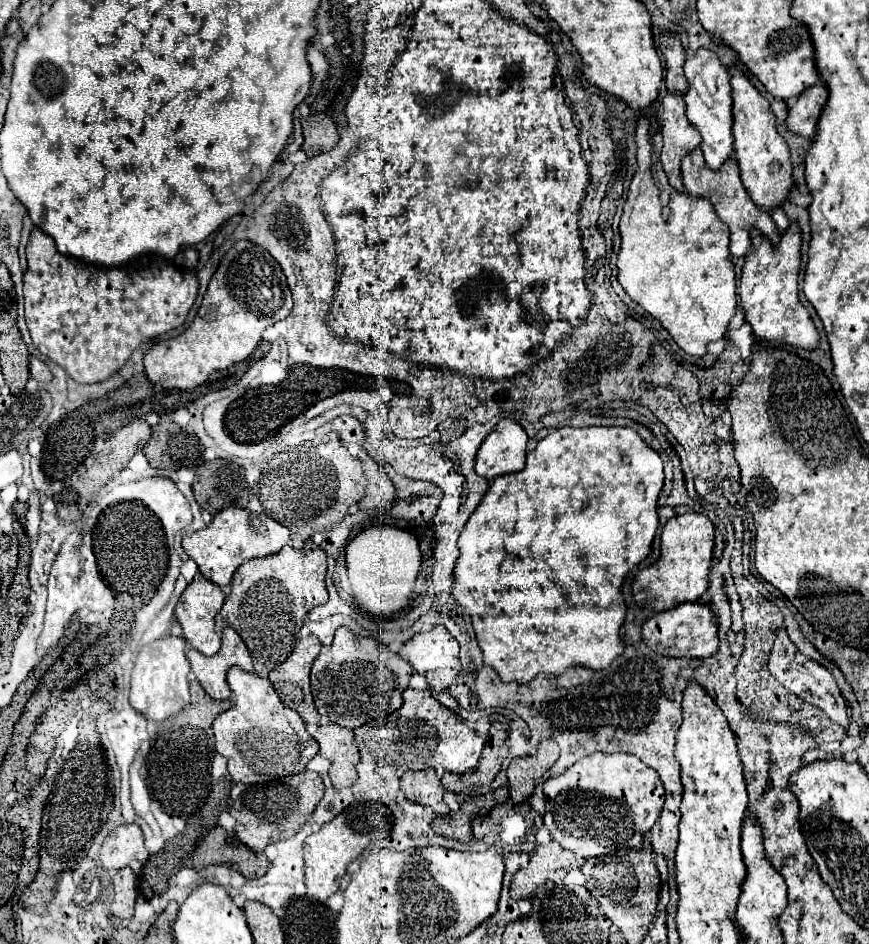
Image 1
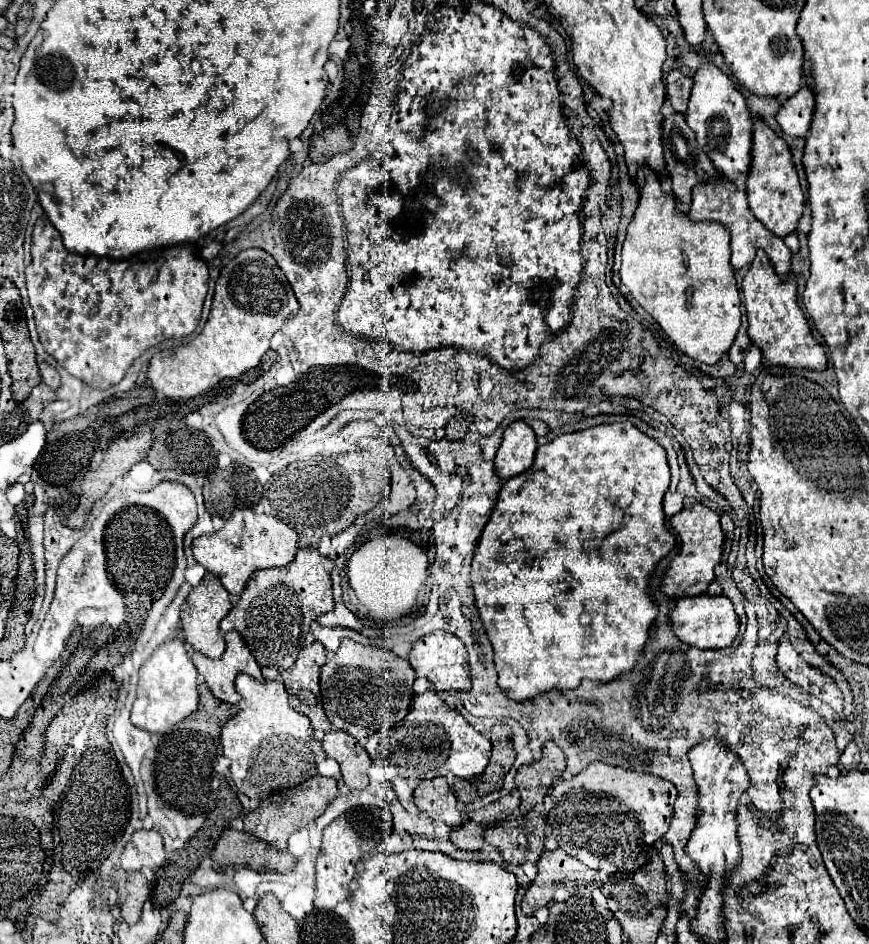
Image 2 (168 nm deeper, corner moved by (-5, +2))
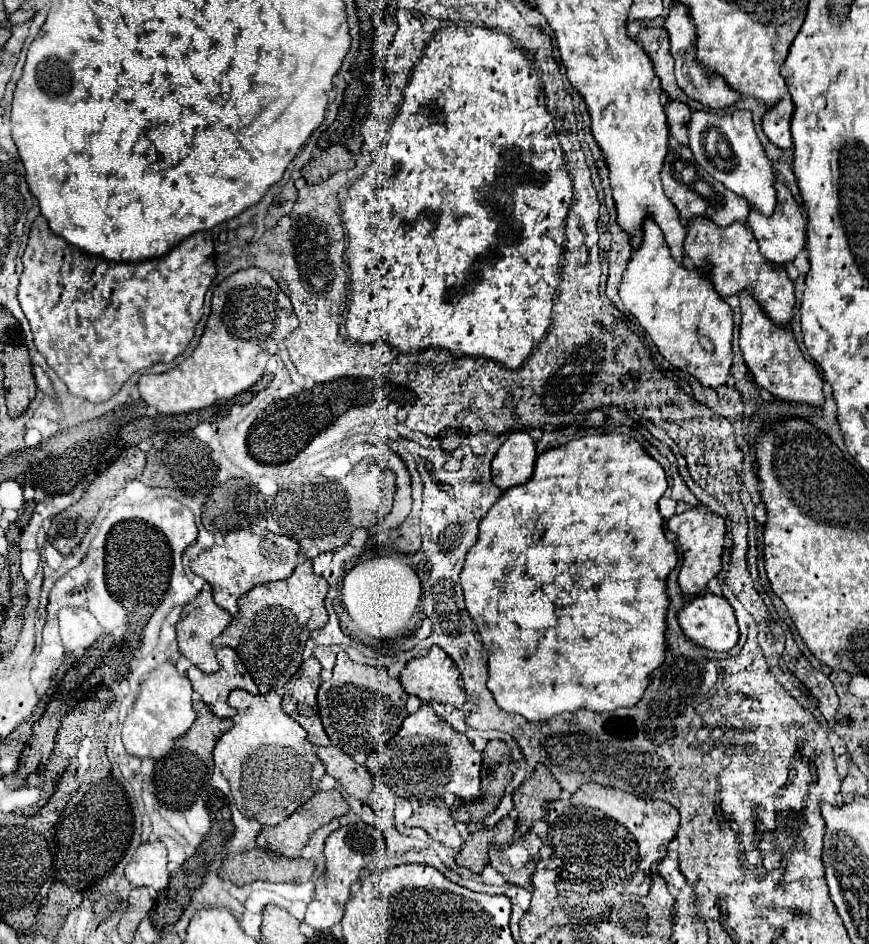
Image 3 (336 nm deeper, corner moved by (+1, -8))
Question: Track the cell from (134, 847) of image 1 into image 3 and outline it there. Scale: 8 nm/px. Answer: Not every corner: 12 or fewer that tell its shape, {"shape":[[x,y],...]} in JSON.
{"shape":[[163,843],[137,847],[125,877],[133,887],[167,887]]}

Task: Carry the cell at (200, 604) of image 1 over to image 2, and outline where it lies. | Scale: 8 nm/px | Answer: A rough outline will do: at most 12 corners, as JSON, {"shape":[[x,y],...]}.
{"shape":[[205,573],[181,605],[185,641],[219,659],[229,593]]}

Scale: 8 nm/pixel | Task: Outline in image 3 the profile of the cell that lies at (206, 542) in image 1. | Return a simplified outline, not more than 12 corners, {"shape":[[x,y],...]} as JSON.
{"shape":[[263,509],[191,561],[231,615],[259,583],[289,577],[299,547]]}

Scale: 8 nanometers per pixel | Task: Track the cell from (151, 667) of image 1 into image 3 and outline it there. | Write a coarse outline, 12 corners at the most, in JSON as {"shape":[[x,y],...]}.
{"shape":[[171,661],[143,683],[123,723],[131,755],[163,757],[195,721]]}

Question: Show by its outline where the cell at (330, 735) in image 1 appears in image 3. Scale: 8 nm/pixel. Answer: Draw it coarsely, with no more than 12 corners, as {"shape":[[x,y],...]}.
{"shape":[[317,747],[327,773],[355,799],[371,793],[371,773],[339,747]]}

